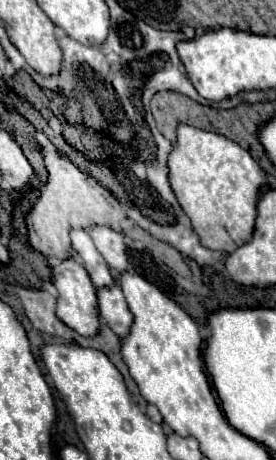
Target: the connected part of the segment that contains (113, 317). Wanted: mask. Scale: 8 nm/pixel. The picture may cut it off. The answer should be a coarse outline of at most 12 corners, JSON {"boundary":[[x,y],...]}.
{"boundary":[[117,284],[97,288],[101,320],[125,336],[131,312]]}

